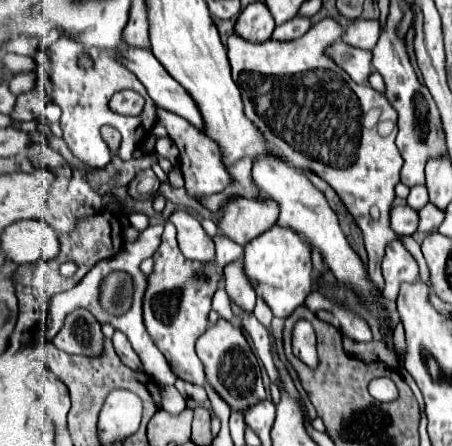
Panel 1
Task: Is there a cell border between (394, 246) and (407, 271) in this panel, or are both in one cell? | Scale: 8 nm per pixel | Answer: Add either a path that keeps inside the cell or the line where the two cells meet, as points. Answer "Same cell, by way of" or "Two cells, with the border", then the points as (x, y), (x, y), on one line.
Same cell, by way of (400, 254), (410, 270)

